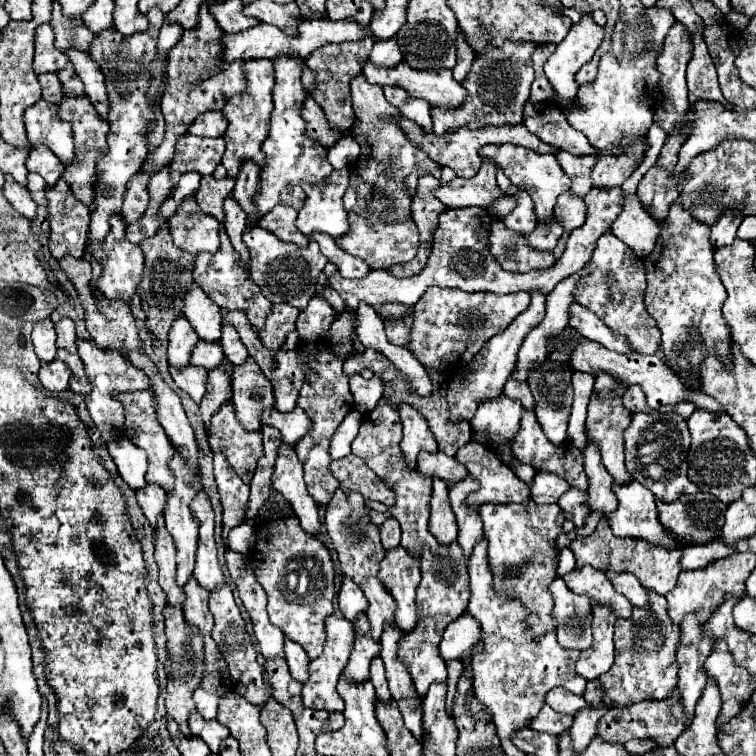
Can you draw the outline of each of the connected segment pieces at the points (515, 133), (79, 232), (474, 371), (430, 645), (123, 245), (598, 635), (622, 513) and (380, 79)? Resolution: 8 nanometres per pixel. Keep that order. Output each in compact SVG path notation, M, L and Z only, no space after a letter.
M405 117L399 119L401 123L401 129L405 131L405 135L409 135L409 139L413 139L413 143L417 143L435 163L439 165L445 165L445 167L451 167L457 177L473 177L479 167L481 167L481 157L477 155L477 151L483 147L483 145L489 145L489 143L513 143L513 145L521 145L521 147L527 147L527 149L533 149L533 151L539 151L539 153L557 153L559 149L557 147L551 147L547 143L543 143L541 139L537 139L535 135L531 135L525 125L515 125L515 127L479 127L479 129L467 129L467 127L459 127L457 131L447 131L445 135L437 137L427 131L423 131L423 127L419 127L417 123L413 121L407 121Z
M61 177L53 187L47 185L47 215L49 215L49 251L55 259L73 255L81 259L89 239L89 207L81 203Z
M533 291L529 307L521 315L517 315L517 319L501 335L495 335L493 339L489 339L489 343L485 343L483 351L479 351L473 357L473 363L467 363L463 369L459 369L455 373L455 377L451 379L451 383L447 387L447 403L449 403L451 421L463 421L463 419L471 421L477 407L483 401L493 399L503 393L505 381L513 373L513 367L517 367L517 351L519 351L525 335L533 327L537 327L537 323L541 323L543 317L545 317L545 295L541 295L541 291Z
M457 541L449 547L439 545L437 555L425 547L421 551L421 583L417 587L417 625L411 633L405 633L399 641L399 657L409 667L417 693L423 697L433 681L445 681L447 669L439 653L439 641L445 627L465 613L465 603L469 603L469 573L467 563L461 559L461 547Z
M113 215L113 219L109 219L109 235L105 237L105 243L89 243L87 245L87 253L97 259L103 267L103 273L101 277L97 279L97 289L111 301L115 299L121 299L125 303L131 301L131 297L135 295L135 289L141 281L141 271L143 271L143 253L137 245L129 243L125 239L125 223L121 219L121 215Z
M593 603L593 645L587 651L581 651L575 671L587 681L597 679L607 673L613 665L613 627L617 615L613 609L603 603Z
M633 479L633 483L613 483L613 489L619 505L609 517L609 525L617 537L637 537L653 545L665 545L667 549L677 547L659 523L655 499L647 487L641 487Z
M365 61L365 77L373 85L401 87L413 97L429 101L431 107L459 107L467 97L467 91L451 77L449 69L441 71L417 71L401 61L397 67L373 67Z

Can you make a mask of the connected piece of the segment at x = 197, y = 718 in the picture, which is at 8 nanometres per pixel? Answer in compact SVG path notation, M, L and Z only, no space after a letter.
M193 711L193 713L189 715L189 727L191 727L191 733L197 735L197 737L201 737L201 739L209 745L209 749L211 749L213 753L219 753L221 741L223 741L225 737L229 737L229 729L227 729L225 725L217 723L217 719L207 721L207 719L203 719L197 711Z

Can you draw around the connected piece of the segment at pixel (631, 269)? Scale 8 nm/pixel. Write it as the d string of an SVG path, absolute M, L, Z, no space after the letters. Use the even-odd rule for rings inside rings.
M605 233L597 241L591 263L593 271L589 271L589 279L585 279L581 287L577 287L575 301L597 313L603 319L603 323L611 331L615 331L615 335L623 335L633 347L633 351L641 355L655 355L661 345L661 331L657 331L657 325L643 307L647 287L643 261L633 253L631 247L627 247L613 233ZM607 273L611 275L611 279L605 279Z

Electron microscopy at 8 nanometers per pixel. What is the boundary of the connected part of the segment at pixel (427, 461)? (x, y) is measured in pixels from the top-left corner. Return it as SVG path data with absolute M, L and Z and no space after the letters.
M421 451L421 459L417 459L417 469L429 477L441 477L447 485L453 485L467 475L463 463L457 463L455 457L441 455L441 451L433 455Z

